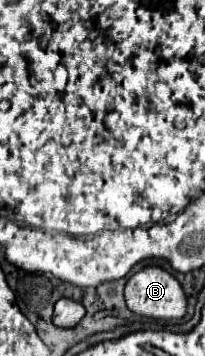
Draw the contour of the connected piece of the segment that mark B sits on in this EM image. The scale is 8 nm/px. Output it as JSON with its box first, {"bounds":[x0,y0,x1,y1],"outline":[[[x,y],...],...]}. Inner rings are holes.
{"bounds":[125,266,187,320],"outline":[[[147,266],[129,278],[125,302],[133,314],[155,320],[175,320],[187,312],[187,298],[181,284],[159,266]]]}

